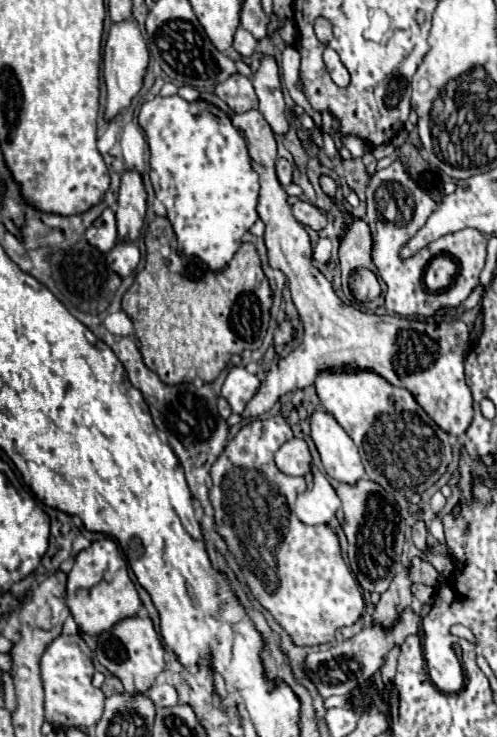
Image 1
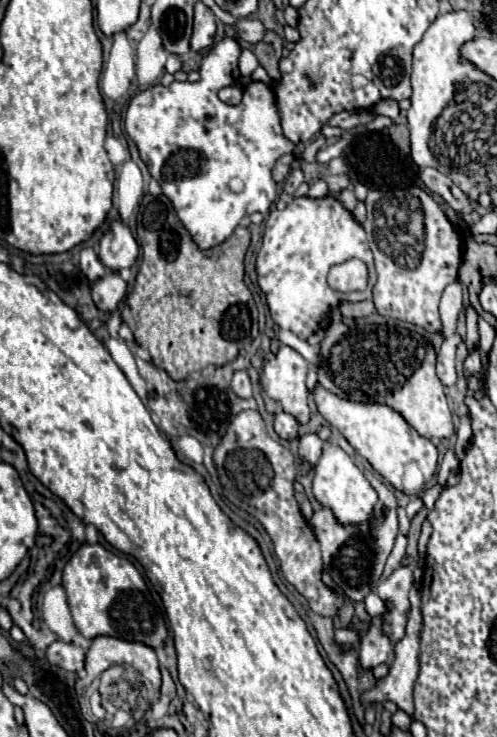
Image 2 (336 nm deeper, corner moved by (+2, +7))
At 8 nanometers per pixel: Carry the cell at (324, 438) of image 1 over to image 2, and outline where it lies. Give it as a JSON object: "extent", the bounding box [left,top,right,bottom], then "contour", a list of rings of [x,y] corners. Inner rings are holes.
{"extent":[313,444,377,524],"contour":[[[325,444],[323,456],[313,470],[315,470],[315,478],[313,478],[315,498],[323,506],[331,508],[335,518],[341,524],[361,524],[371,518],[373,504],[377,500],[377,492],[371,488],[371,484],[367,482],[363,472],[357,468],[353,458],[343,448],[339,448],[337,444]]]}

